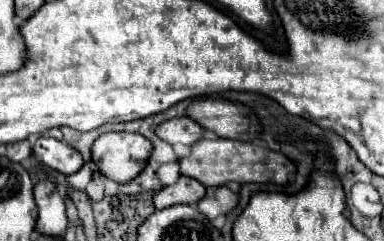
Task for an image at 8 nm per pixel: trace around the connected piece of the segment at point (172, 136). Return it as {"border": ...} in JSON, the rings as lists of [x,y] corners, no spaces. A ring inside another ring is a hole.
{"border":[[[187,116],[165,120],[157,126],[157,136],[167,144],[195,144],[203,138],[203,128],[191,122]]]}

